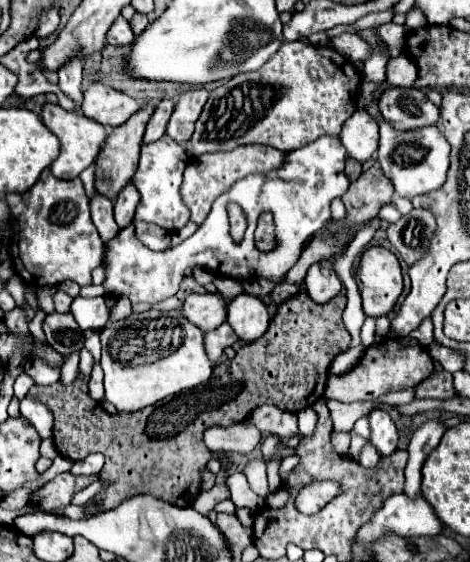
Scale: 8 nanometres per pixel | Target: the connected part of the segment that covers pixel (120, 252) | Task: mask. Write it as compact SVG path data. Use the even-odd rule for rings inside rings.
M324 135L298 151L290 151L277 170L266 175L254 173L238 179L214 201L210 215L192 237L188 237L174 249L162 253L142 247L142 243L138 243L134 235L134 225L122 229L118 237L106 245L106 291L116 297L126 295L132 303L144 301L156 305L176 295L188 267L208 267L210 273L220 273L222 277L230 277L236 281L266 279L278 285L298 261L302 253L302 243L330 221L330 201L334 197L340 197L350 185L344 175L344 159L344 145L338 137L330 135ZM230 201L238 203L248 215L248 229L240 243L234 243L228 231L230 227L226 205ZM272 209L278 209L278 247L270 253L262 253L254 245L254 231L260 213Z

